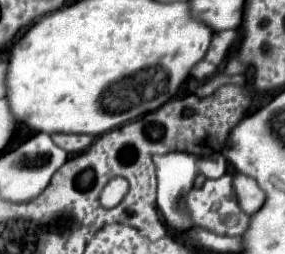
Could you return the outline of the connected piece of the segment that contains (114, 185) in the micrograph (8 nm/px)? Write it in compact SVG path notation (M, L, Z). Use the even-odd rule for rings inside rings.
M115 177L105 185L105 189L101 193L101 205L105 209L111 209L111 207L119 205L119 201L121 201L121 177Z

